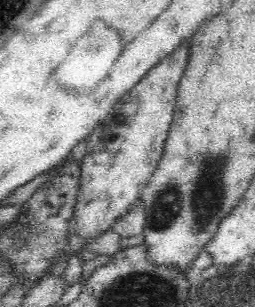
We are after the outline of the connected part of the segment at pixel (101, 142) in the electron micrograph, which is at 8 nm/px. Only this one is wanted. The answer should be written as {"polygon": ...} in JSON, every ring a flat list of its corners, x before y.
{"polygon":[[191,39,182,42,176,51,155,64,135,87,117,100,112,112,88,135,75,202,75,228,83,243,112,229,113,223,141,199,143,188,162,157,176,105,179,80,189,59,189,45]]}

